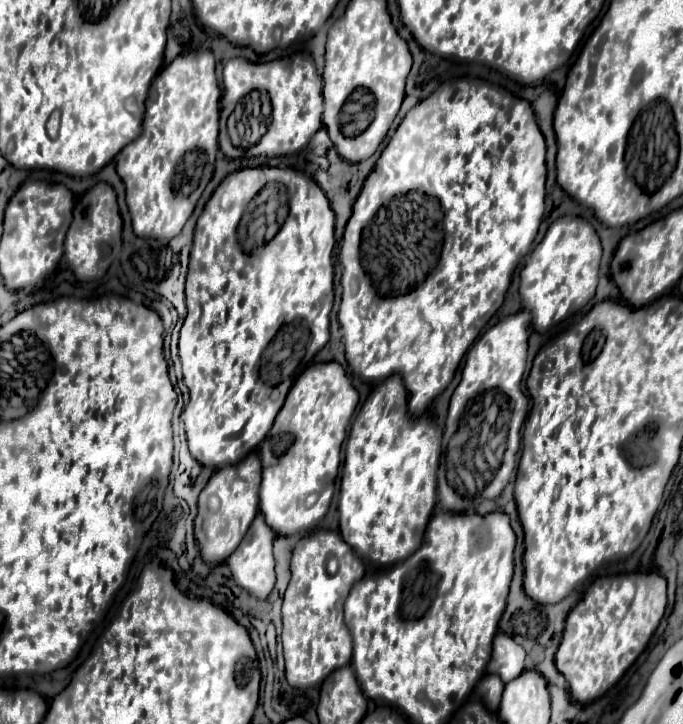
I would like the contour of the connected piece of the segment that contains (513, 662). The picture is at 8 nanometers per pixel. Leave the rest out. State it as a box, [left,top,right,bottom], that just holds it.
[487,632,525,682]

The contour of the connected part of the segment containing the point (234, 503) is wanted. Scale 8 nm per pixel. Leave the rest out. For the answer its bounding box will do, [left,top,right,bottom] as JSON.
[195,452,261,564]

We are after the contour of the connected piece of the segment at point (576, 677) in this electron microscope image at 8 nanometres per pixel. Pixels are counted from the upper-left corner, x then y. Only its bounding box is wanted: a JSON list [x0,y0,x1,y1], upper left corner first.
[557,572,667,704]

